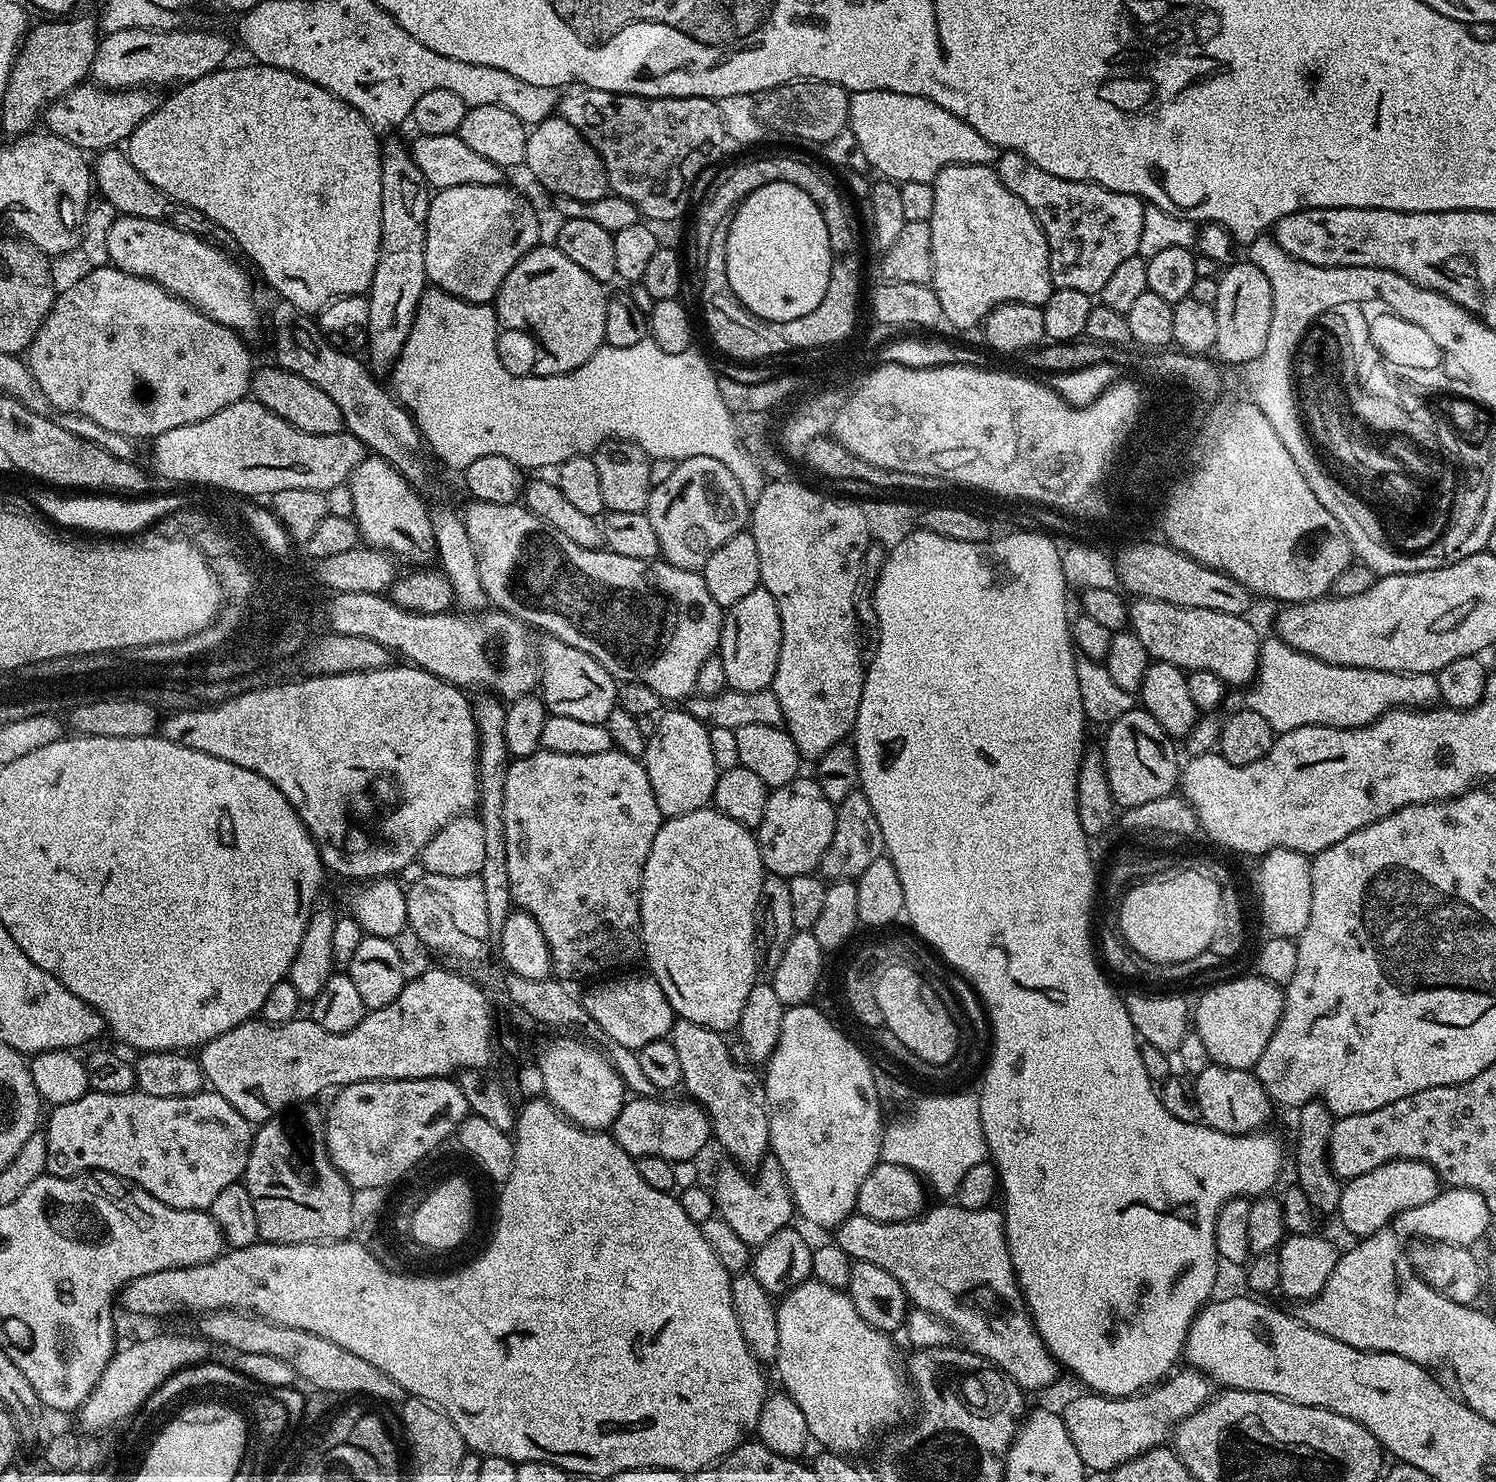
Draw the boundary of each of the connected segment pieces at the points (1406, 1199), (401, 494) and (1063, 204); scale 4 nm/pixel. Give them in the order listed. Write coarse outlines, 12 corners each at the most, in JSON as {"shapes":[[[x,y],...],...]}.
{"shapes":[[[1391,1160],[1340,1189],[1356,1238],[1442,1190],[1424,1160]],[[375,454],[346,481],[359,539],[397,561],[436,556],[430,508]],[[1001,151],[1048,243],[1057,289],[1099,294],[1137,255],[1141,197]]]}

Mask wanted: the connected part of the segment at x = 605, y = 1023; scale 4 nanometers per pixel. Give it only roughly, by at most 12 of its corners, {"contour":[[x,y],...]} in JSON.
{"contour":[[650,974],[609,979],[586,1007],[614,1042],[638,1050],[671,1033]]}

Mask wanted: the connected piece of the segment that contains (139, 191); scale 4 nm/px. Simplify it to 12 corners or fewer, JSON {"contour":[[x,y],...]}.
{"contour":[[127,151],[95,157],[94,188],[121,216],[166,220],[205,238],[216,223],[134,170]]}

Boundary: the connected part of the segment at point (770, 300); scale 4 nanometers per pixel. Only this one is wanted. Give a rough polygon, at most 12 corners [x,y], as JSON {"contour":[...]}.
{"contour":[[773,178],[737,206],[723,272],[757,321],[826,294],[823,210]]}

